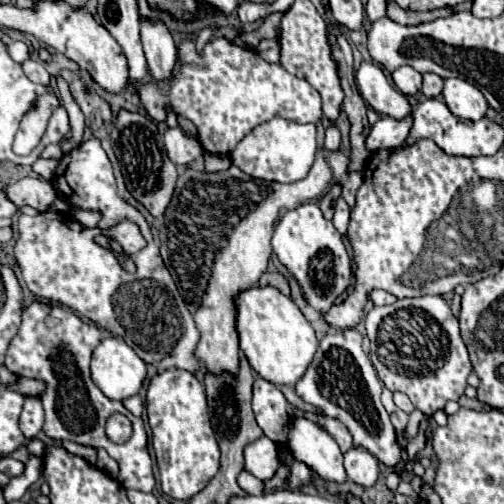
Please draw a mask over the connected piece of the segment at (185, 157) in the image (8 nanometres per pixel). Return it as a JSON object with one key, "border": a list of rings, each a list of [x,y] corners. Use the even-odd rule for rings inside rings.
{"border":[[[181,126],[175,128],[167,128],[163,132],[163,140],[165,140],[165,150],[167,156],[175,162],[175,164],[189,164],[193,162],[197,156],[203,154],[203,148],[197,140],[189,138]]]}

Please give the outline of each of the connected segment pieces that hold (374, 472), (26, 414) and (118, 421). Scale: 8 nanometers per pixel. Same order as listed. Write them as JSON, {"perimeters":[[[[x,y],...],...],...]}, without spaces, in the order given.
{"perimeters":[[[[351,446],[345,454],[345,472],[361,486],[373,486],[379,476],[379,462],[373,454],[359,446]]],[[[27,398],[21,418],[19,418],[19,428],[25,438],[35,438],[41,432],[43,426],[43,408],[39,398]]],[[[113,414],[113,416],[109,416],[109,420],[107,420],[105,432],[107,432],[107,438],[109,438],[111,442],[121,444],[121,442],[127,442],[127,440],[131,438],[133,426],[131,426],[131,422],[129,422],[127,416],[123,416],[123,414]]]]}

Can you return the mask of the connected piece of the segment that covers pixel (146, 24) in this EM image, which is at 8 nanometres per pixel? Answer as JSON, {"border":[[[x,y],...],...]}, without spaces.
{"border":[[[141,18],[141,42],[149,66],[149,74],[157,82],[167,82],[177,64],[177,48],[173,36],[161,22]]]}

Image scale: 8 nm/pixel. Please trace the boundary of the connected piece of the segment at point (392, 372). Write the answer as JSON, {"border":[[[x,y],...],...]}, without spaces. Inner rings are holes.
{"border":[[[421,296],[421,298],[403,298],[391,306],[373,306],[365,318],[367,336],[371,340],[371,362],[381,378],[381,382],[391,392],[403,392],[409,396],[413,406],[425,416],[431,416],[435,410],[443,408],[449,400],[459,400],[467,386],[467,376],[471,374],[471,362],[467,348],[459,336],[459,322],[453,316],[449,304],[441,296]]]}

